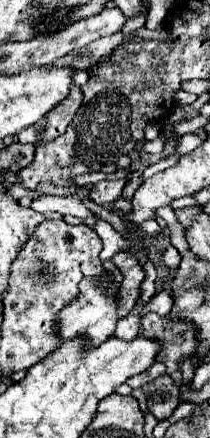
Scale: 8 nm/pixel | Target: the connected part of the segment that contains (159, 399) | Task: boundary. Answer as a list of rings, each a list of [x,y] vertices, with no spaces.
[[[164,374],[158,380],[152,380],[148,384],[142,386],[146,398],[148,398],[148,408],[150,412],[156,416],[156,420],[166,420],[172,416],[172,412],[178,406],[178,394],[180,388],[176,384],[172,384],[170,376]]]

